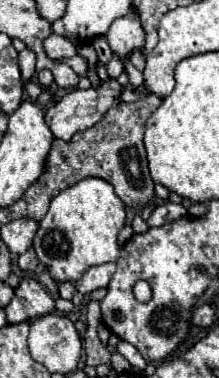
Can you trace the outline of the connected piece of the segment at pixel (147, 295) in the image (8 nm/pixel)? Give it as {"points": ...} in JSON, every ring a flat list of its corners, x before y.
{"points":[[140,280,134,285,133,292,139,302,148,302,152,298,151,286,144,280]]}

